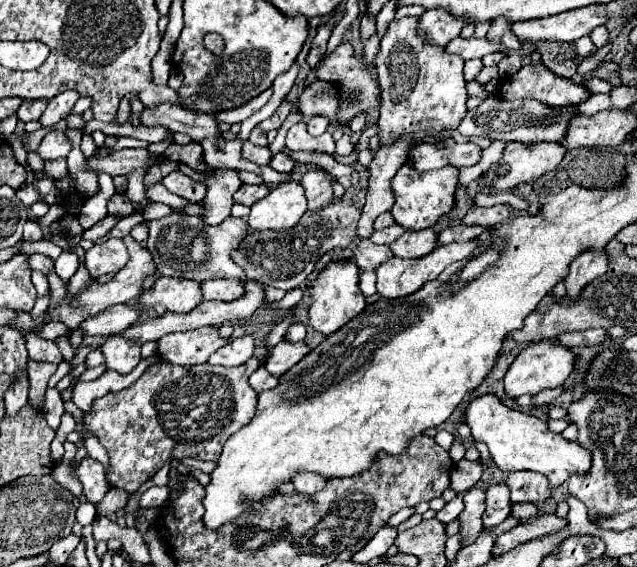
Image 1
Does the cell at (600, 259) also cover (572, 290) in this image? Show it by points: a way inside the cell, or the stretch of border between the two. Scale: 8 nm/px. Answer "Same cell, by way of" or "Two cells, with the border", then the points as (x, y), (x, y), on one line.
Same cell, by way of (586, 274)

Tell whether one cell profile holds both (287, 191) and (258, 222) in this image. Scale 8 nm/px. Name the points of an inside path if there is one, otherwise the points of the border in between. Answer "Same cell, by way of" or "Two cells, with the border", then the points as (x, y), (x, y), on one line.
Same cell, by way of (276, 208)

